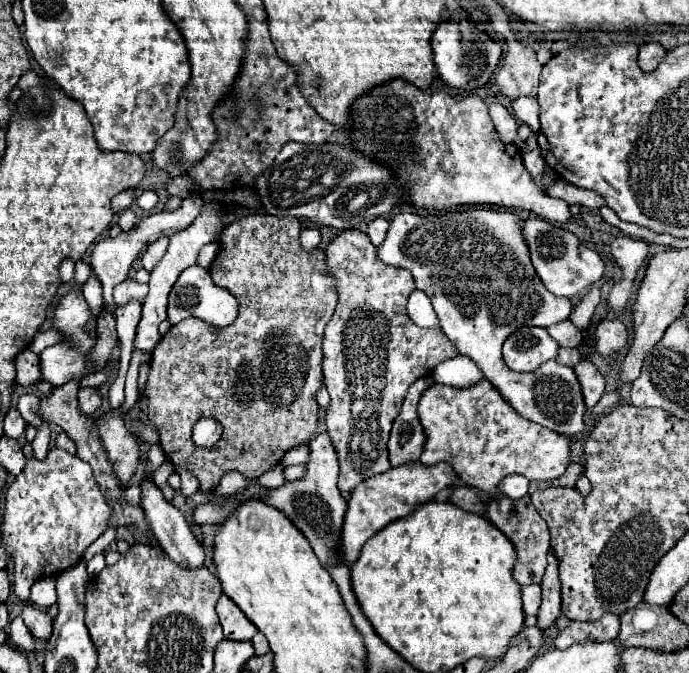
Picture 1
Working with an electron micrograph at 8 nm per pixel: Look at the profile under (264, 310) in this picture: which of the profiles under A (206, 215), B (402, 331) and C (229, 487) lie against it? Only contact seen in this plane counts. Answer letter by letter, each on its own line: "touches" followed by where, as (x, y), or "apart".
A: touches (223, 231)
B: touches (330, 318)
C: touches (229, 471)

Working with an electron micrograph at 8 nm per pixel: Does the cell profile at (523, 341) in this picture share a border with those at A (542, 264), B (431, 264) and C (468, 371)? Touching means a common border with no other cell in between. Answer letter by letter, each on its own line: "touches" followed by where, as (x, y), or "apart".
A: apart
B: touches (510, 367)
C: apart

